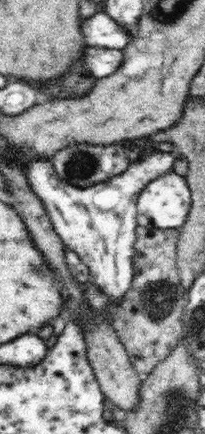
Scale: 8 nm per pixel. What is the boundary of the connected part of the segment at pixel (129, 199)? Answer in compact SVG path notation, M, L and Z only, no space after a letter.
M149 151L136 163L129 166L127 171L108 179L106 182L95 184L91 187L80 188L61 179L54 168L51 159L31 159L27 161L27 182L31 190L36 194L38 200L44 205L52 226L65 246L73 248L81 261L89 268L91 279L119 308L119 303L124 293L129 289L133 279L134 243L136 240L137 208L136 203L143 187L158 175L172 170L175 158L181 156L177 151L166 153L161 151Z

